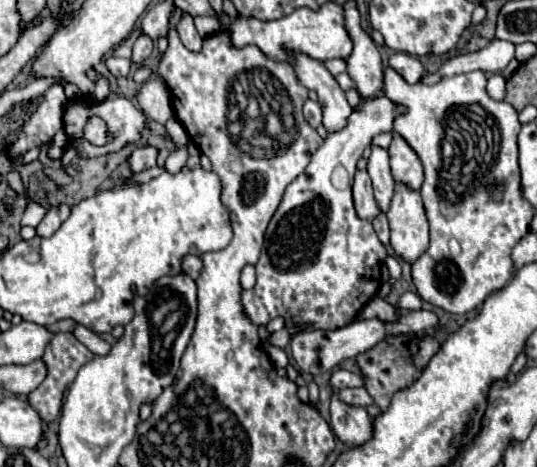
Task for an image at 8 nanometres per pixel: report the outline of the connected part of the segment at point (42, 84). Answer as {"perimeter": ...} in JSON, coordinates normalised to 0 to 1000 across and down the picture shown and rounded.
{"perimeter":[[[63,165],[63,173],[56,173],[45,191],[48,191],[48,199],[56,203],[56,212],[63,212],[63,208],[71,208],[71,203],[78,203],[93,182],[115,182],[115,186],[123,186],[127,182],[127,173],[119,173],[115,165],[78,165],[78,169],[67,169]]]}

